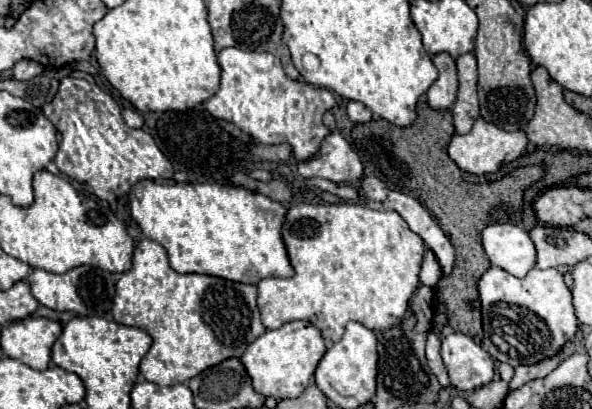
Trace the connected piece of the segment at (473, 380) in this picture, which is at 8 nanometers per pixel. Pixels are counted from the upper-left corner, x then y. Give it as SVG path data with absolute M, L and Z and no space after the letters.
M452 332L442 340L442 360L456 390L474 392L494 378L490 354L462 332Z

